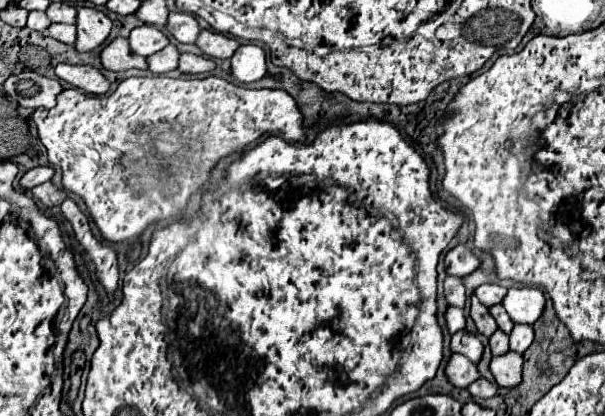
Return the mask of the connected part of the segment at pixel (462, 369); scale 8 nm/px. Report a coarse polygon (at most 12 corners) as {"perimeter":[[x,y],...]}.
{"perimeter":[[453,353],[447,377],[455,387],[469,387],[481,375],[473,361]]}

